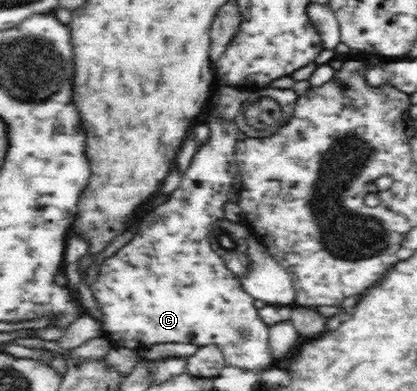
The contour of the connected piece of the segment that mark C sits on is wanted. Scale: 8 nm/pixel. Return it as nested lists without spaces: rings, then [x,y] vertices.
[[[214,90],[210,102],[212,102],[212,108],[210,108],[208,120],[206,120],[206,126],[208,126],[208,130],[210,130],[208,138],[197,147],[196,155],[192,158],[190,166],[186,168],[184,178],[180,181],[180,186],[178,186],[176,190],[173,190],[168,200],[164,201],[160,206],[156,206],[152,212],[148,212],[148,214],[140,220],[140,230],[138,230],[138,234],[134,234],[134,238],[132,238],[126,246],[122,246],[112,258],[108,258],[108,260],[100,266],[100,276],[98,276],[98,280],[94,280],[94,284],[90,286],[90,289],[94,297],[97,298],[98,303],[100,303],[100,309],[102,309],[102,333],[111,342],[113,348],[128,347],[140,350],[153,344],[164,344],[164,342],[182,342],[182,344],[196,344],[196,346],[199,347],[214,345],[221,350],[227,366],[234,366],[242,370],[267,369],[275,365],[272,364],[274,360],[272,349],[270,349],[271,326],[266,324],[266,322],[262,322],[260,312],[258,312],[258,308],[254,306],[256,299],[244,290],[244,285],[242,285],[242,281],[240,281],[241,277],[235,275],[226,266],[224,259],[209,246],[212,230],[215,229],[215,225],[219,220],[226,220],[224,206],[226,206],[226,202],[231,201],[230,195],[236,192],[234,178],[238,176],[238,165],[235,153],[237,142],[239,141],[238,134],[240,134],[239,126],[235,120],[225,119],[223,115],[220,114],[218,110],[220,92],[218,92],[218,90]]]

